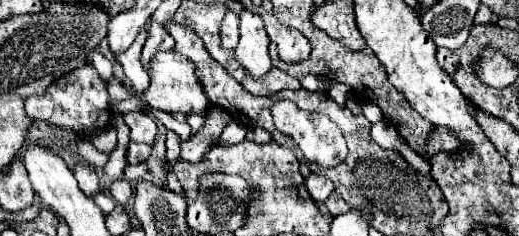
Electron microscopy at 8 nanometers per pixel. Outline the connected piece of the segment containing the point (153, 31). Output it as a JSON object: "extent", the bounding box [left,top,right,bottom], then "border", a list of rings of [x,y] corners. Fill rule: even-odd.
{"extent":[142,22,174,70],"border":[[[152,22],[148,28],[148,42],[142,48],[142,66],[148,70],[150,60],[160,50],[174,50],[174,38],[166,32],[166,28],[158,22]]]}

